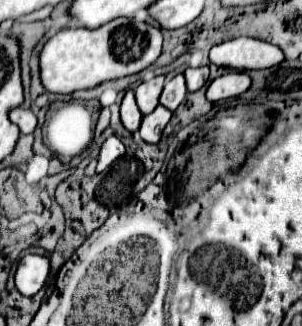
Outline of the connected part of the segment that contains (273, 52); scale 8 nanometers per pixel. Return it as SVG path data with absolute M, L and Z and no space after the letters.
M236 37L214 45L210 49L210 61L218 67L228 67L236 71L268 69L282 63L284 53L272 43L252 37Z

